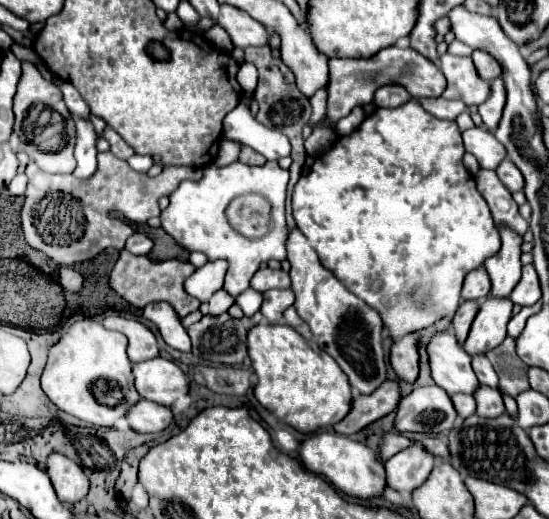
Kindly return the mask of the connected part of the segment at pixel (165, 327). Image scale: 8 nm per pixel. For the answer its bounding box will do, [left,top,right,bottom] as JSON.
[142,303,190,351]

